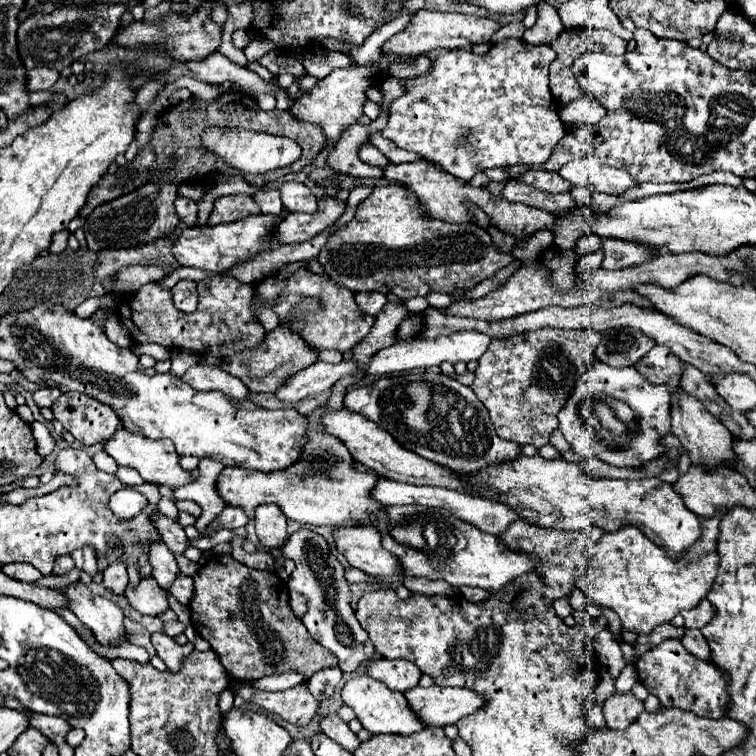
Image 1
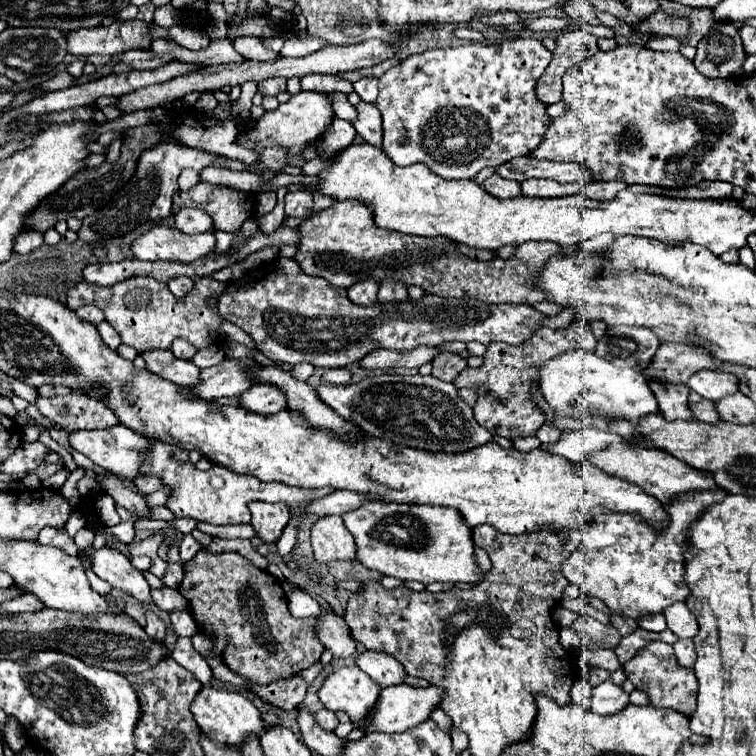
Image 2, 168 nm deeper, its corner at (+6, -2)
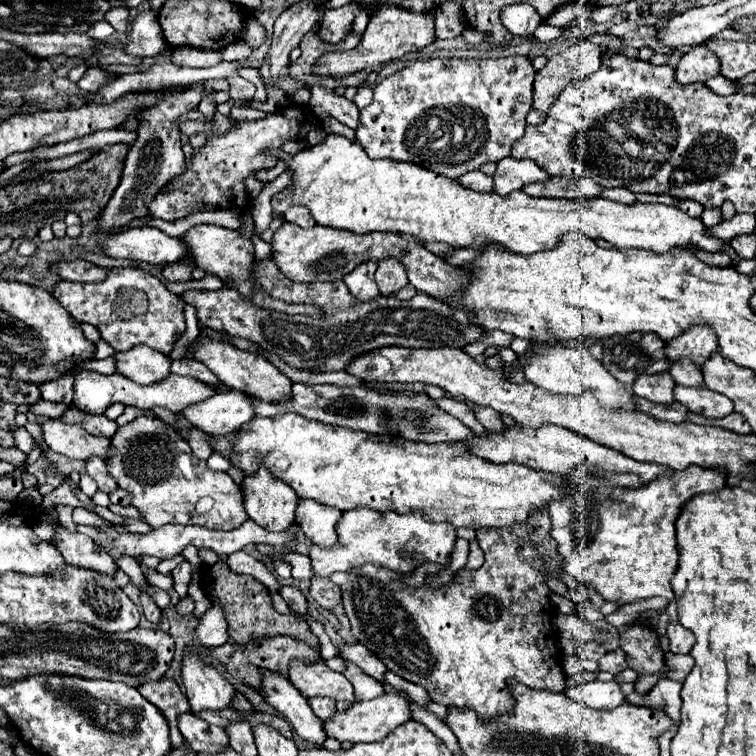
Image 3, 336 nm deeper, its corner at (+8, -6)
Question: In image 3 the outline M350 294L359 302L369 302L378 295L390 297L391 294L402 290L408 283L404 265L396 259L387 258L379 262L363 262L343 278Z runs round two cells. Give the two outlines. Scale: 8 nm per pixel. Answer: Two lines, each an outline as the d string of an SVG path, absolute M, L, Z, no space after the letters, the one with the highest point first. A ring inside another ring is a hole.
M387 258L377 262L375 282L379 295L390 297L402 290L408 283L404 265L396 259Z
M363 262L343 278L350 294L359 302L369 302L378 297L379 290L375 282L376 262Z

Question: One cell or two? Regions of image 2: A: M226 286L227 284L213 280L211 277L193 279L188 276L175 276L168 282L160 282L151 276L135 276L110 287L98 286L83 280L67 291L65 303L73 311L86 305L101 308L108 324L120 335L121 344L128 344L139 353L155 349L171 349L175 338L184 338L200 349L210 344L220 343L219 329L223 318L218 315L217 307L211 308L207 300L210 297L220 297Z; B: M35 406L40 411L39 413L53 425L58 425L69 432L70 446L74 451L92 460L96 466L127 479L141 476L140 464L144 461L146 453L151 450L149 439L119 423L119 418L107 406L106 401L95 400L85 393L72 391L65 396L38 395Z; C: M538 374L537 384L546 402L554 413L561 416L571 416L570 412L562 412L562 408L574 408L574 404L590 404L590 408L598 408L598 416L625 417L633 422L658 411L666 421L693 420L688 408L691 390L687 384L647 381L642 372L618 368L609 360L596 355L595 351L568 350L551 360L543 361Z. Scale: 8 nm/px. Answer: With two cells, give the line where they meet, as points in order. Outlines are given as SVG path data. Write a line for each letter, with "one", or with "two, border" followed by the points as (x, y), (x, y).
A: two, border (195, 279), (191, 288), (181, 297), (174, 295), (167, 288), (167, 282)
B: two, border (118, 423), (105, 428), (75, 429), (69, 433)
C: two, border (648, 381), (647, 385), (655, 397), (658, 410)

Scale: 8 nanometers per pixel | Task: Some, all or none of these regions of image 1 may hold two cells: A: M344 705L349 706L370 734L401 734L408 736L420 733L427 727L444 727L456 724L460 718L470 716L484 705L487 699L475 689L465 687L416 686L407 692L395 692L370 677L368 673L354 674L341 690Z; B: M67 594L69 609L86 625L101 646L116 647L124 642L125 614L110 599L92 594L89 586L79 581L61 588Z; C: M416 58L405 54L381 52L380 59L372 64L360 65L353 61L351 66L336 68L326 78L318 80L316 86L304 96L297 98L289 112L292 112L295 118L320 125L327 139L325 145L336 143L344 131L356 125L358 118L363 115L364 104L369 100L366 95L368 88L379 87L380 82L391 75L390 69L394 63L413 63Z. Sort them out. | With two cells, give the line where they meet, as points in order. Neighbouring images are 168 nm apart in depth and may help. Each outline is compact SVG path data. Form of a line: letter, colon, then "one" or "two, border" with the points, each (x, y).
A: two, border (404, 693), (403, 695), (407, 703), (427, 726)
B: one
C: one

